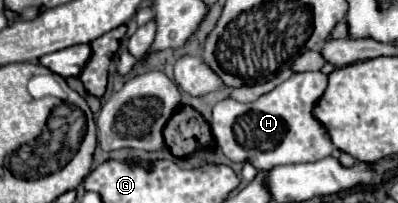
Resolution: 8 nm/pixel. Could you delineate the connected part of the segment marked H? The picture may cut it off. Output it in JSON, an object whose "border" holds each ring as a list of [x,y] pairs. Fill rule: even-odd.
{"border":[[[302,72],[302,74],[294,74],[292,78],[276,86],[270,94],[260,96],[256,102],[242,104],[230,98],[218,102],[214,106],[212,124],[210,124],[214,142],[220,146],[224,156],[230,158],[232,162],[250,162],[254,168],[260,168],[260,170],[270,170],[280,164],[316,162],[326,158],[328,154],[332,154],[334,144],[330,142],[330,136],[326,134],[326,130],[322,130],[322,122],[314,118],[314,106],[318,104],[318,98],[322,98],[322,94],[326,92],[327,83],[328,76],[322,72]]]}

